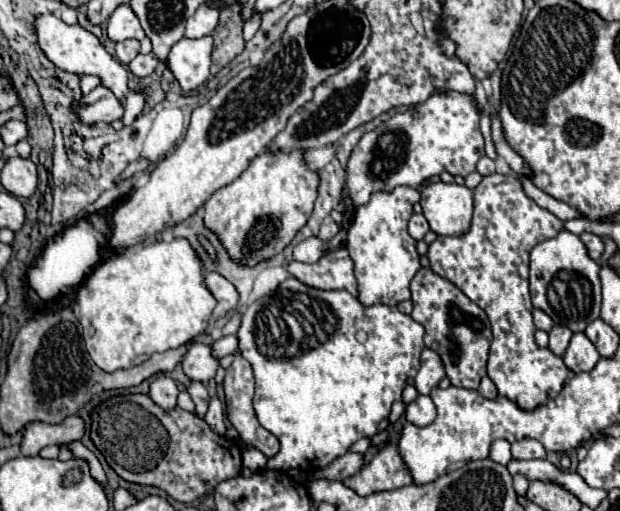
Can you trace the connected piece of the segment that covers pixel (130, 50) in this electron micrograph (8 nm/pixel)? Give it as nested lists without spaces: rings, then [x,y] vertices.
[[[122,40],[116,44],[116,58],[122,64],[130,64],[140,52],[140,42],[138,40]]]

